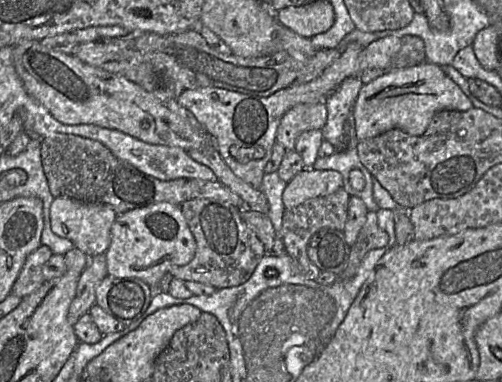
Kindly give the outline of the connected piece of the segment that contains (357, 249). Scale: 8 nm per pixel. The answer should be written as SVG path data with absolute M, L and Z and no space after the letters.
M369 211L366 222L361 228L355 244L352 245L347 267L339 277L343 279L353 277L365 255L370 250L387 246L388 242L388 234L378 226L377 214Z

